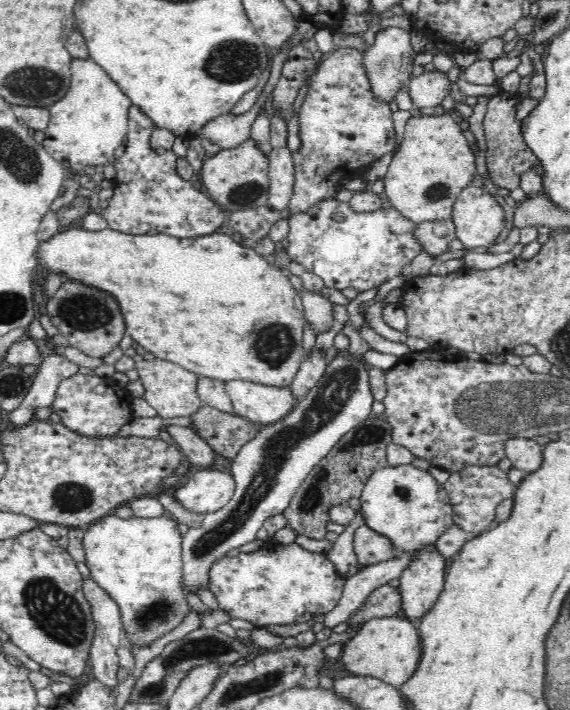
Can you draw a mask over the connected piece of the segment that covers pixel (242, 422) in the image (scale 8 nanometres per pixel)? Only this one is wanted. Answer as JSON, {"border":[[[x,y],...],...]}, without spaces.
{"border":[[[200,403],[197,411],[187,416],[187,428],[201,438],[218,456],[234,458],[246,441],[252,440],[258,424],[242,415]]]}

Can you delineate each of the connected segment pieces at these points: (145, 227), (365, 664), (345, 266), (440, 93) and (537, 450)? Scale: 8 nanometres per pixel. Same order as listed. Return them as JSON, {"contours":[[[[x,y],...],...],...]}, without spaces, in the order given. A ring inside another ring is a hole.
{"contours":[[[[134,105],[127,108],[127,136],[122,156],[113,160],[116,176],[112,196],[101,210],[107,220],[107,227],[121,230],[127,234],[160,233],[182,239],[194,239],[217,232],[224,226],[227,213],[224,212],[205,192],[198,191],[188,180],[176,174],[175,162],[178,156],[172,150],[154,150],[148,146],[150,133],[155,129],[151,120],[144,116]]],[[[401,616],[374,617],[360,624],[360,628],[341,646],[337,663],[350,674],[376,678],[397,687],[401,685],[415,669],[419,655],[419,638],[416,625]]],[[[339,195],[318,202],[306,212],[299,212],[289,218],[288,248],[286,254],[298,262],[307,272],[320,277],[325,287],[343,289],[352,287],[360,293],[378,288],[390,278],[400,277],[412,260],[423,253],[422,247],[414,241],[414,222],[398,214],[394,207],[374,212],[354,212],[349,209],[345,196]]],[[[438,70],[412,76],[407,82],[408,96],[416,108],[437,106],[452,92],[448,75]]],[[[511,438],[505,442],[505,456],[525,475],[538,470],[543,454],[543,447],[529,438]]]]}

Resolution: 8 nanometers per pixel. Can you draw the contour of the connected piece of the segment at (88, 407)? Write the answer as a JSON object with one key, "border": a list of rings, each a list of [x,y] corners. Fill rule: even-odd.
{"border":[[[78,373],[60,380],[60,384],[55,388],[50,409],[56,412],[60,424],[67,430],[80,436],[94,438],[112,436],[134,418],[130,408],[131,400],[128,389],[120,386],[113,378]]]}

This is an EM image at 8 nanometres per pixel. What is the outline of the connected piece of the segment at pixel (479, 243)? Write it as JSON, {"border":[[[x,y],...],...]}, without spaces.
{"border":[[[473,183],[462,185],[462,190],[451,204],[449,219],[454,226],[456,238],[462,242],[464,248],[470,250],[477,247],[491,247],[506,228],[506,213],[500,202],[489,189],[482,186],[478,188]]]}

